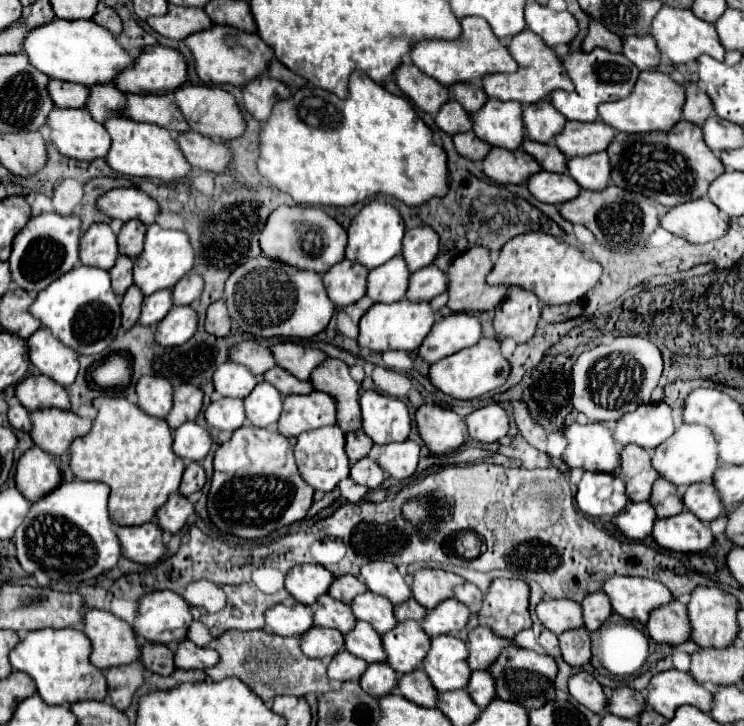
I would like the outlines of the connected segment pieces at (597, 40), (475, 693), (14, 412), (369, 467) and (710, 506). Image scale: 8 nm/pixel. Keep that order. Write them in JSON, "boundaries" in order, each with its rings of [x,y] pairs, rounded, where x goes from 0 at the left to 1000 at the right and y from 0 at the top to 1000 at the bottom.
{"boundaries":[[[[794,28],[792,33],[792,47],[784,58],[784,72],[797,72],[800,66],[810,66],[816,72],[824,72],[824,74],[835,74],[835,63],[837,63],[837,55],[819,44],[810,33]]],[[[644,923],[636,926],[628,953],[630,953],[630,959],[638,964],[638,970],[644,975],[655,975],[655,970],[660,970],[663,961],[668,961],[665,934],[657,926],[644,926]]],[[[28,556],[15,559],[12,567],[9,567],[9,576],[12,576],[12,584],[15,584],[17,592],[34,592],[34,595],[39,595],[39,590],[42,590],[39,567]]],[[[485,631],[472,642],[472,661],[477,667],[488,667],[493,672],[507,672],[515,664],[515,650],[507,645],[507,636],[501,631]]],[[[948,664],[929,667],[921,675],[918,697],[945,719],[956,719],[972,705],[969,689],[966,689],[958,667],[948,667]]]]}

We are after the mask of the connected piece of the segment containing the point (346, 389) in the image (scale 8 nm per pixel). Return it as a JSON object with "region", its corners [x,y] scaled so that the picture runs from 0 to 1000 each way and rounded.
{"region":[[[440,493],[421,512],[415,526],[423,537],[440,540],[453,559],[453,587],[461,595],[477,595],[485,590],[483,565],[483,529],[472,521],[469,504],[453,493]]]}

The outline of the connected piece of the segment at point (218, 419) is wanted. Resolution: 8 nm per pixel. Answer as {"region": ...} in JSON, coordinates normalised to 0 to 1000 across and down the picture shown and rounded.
{"region":[[[297,548],[292,554],[284,554],[276,562],[276,579],[278,587],[292,590],[292,592],[319,592],[329,581],[329,567],[327,567],[327,551],[321,548]]]}

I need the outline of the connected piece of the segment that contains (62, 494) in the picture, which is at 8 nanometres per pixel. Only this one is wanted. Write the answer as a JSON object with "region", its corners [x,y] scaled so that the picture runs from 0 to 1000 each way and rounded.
{"region":[[[95,661],[44,691],[31,722],[20,730],[17,747],[23,771],[34,788],[58,785],[69,799],[112,802],[149,785],[163,769],[163,752],[144,702],[147,669],[138,664]]]}

